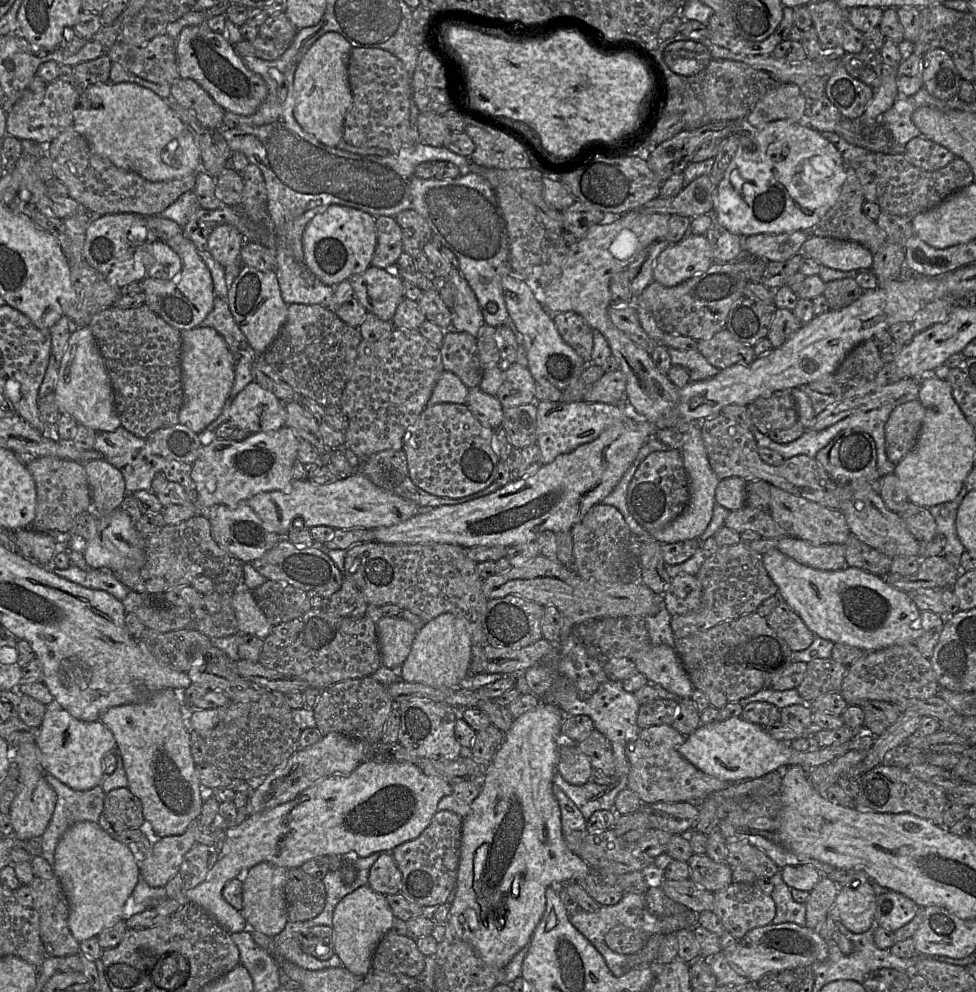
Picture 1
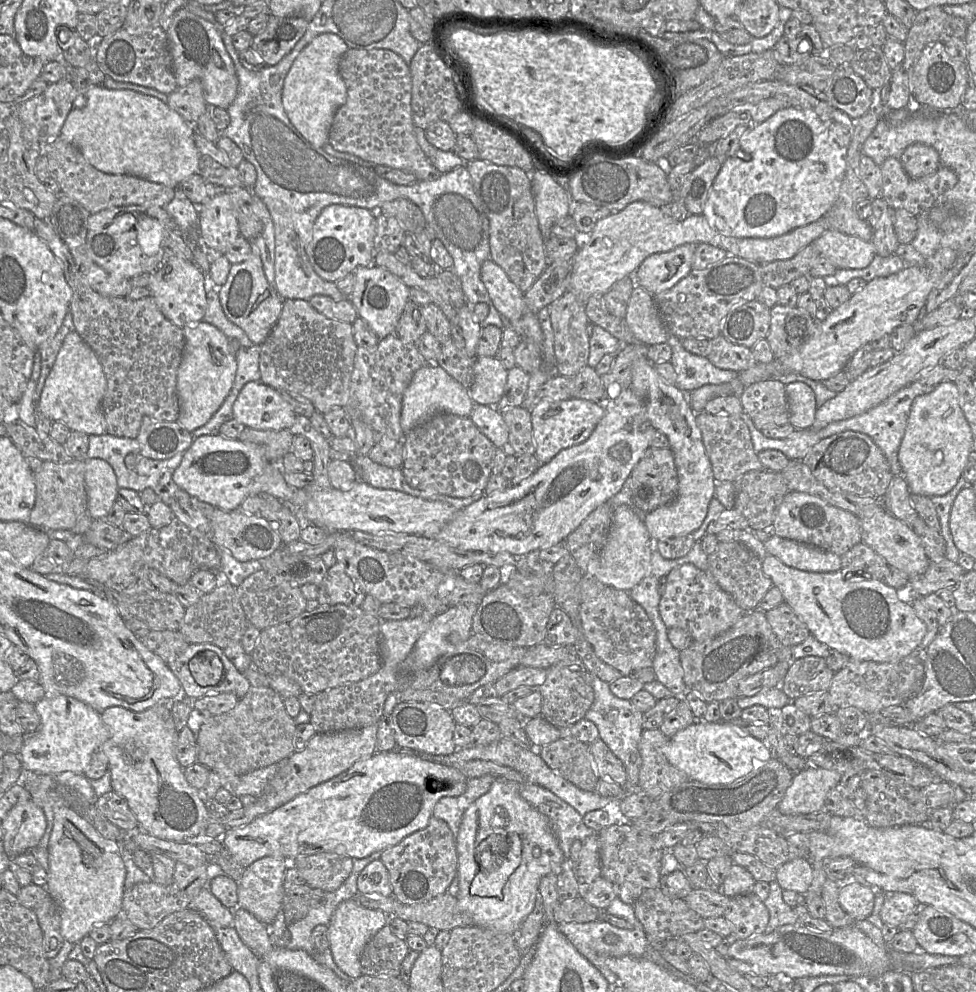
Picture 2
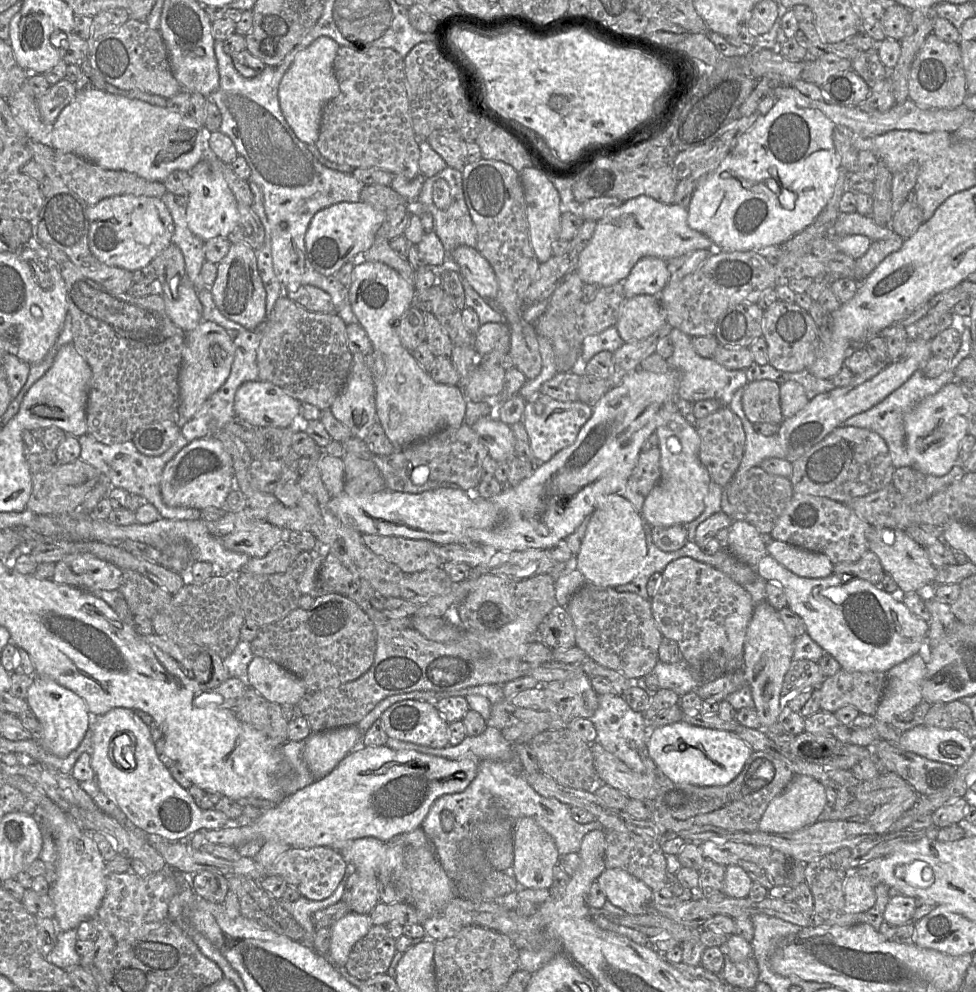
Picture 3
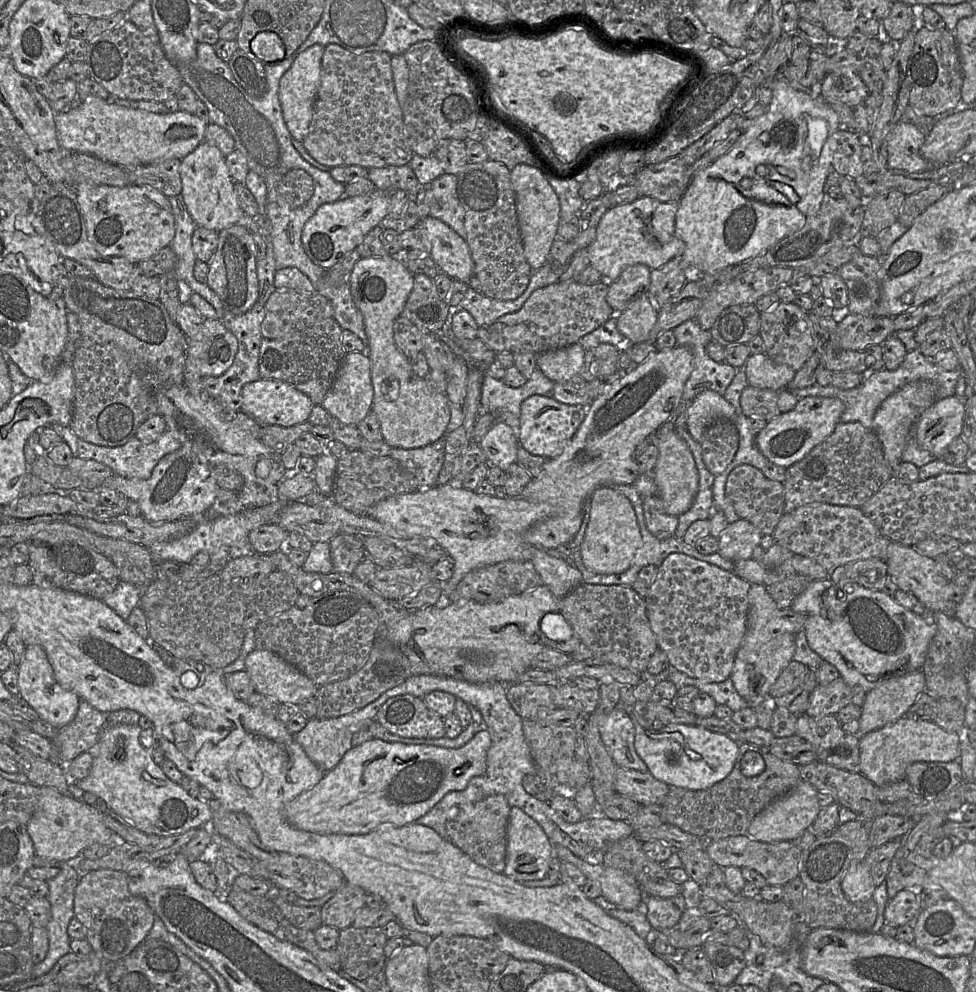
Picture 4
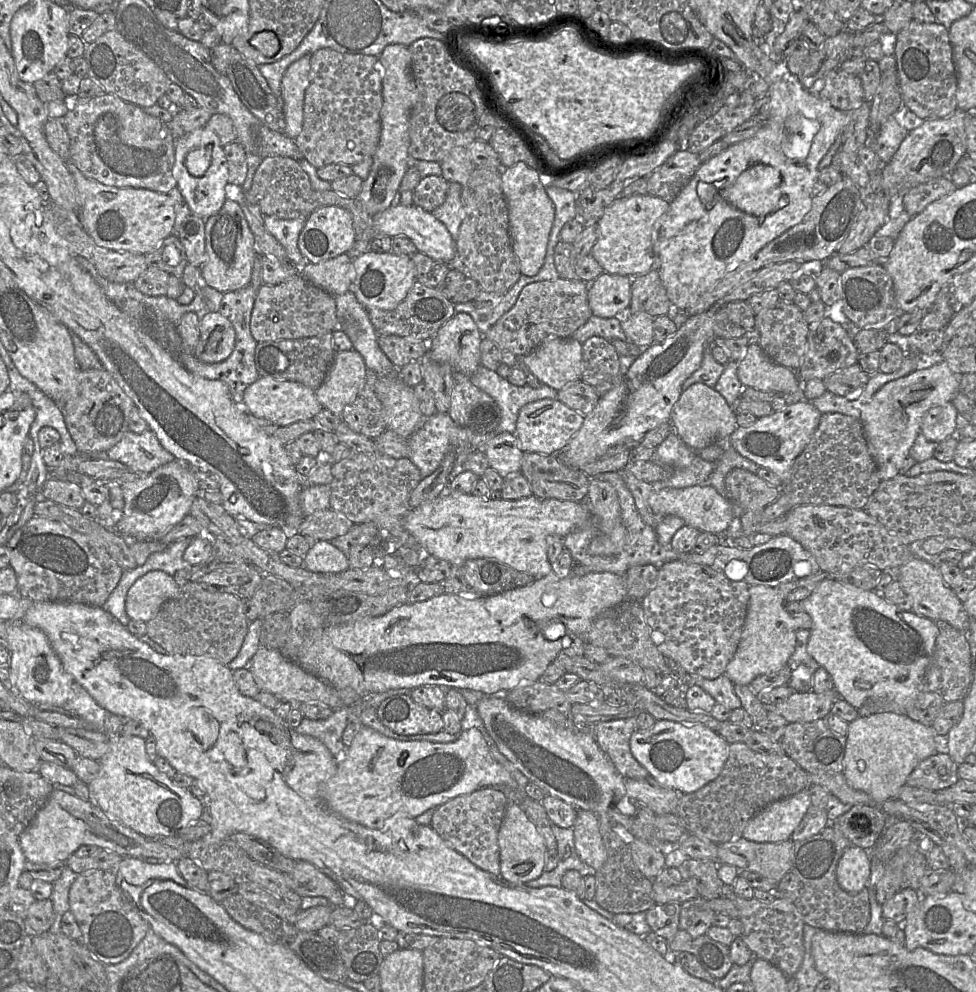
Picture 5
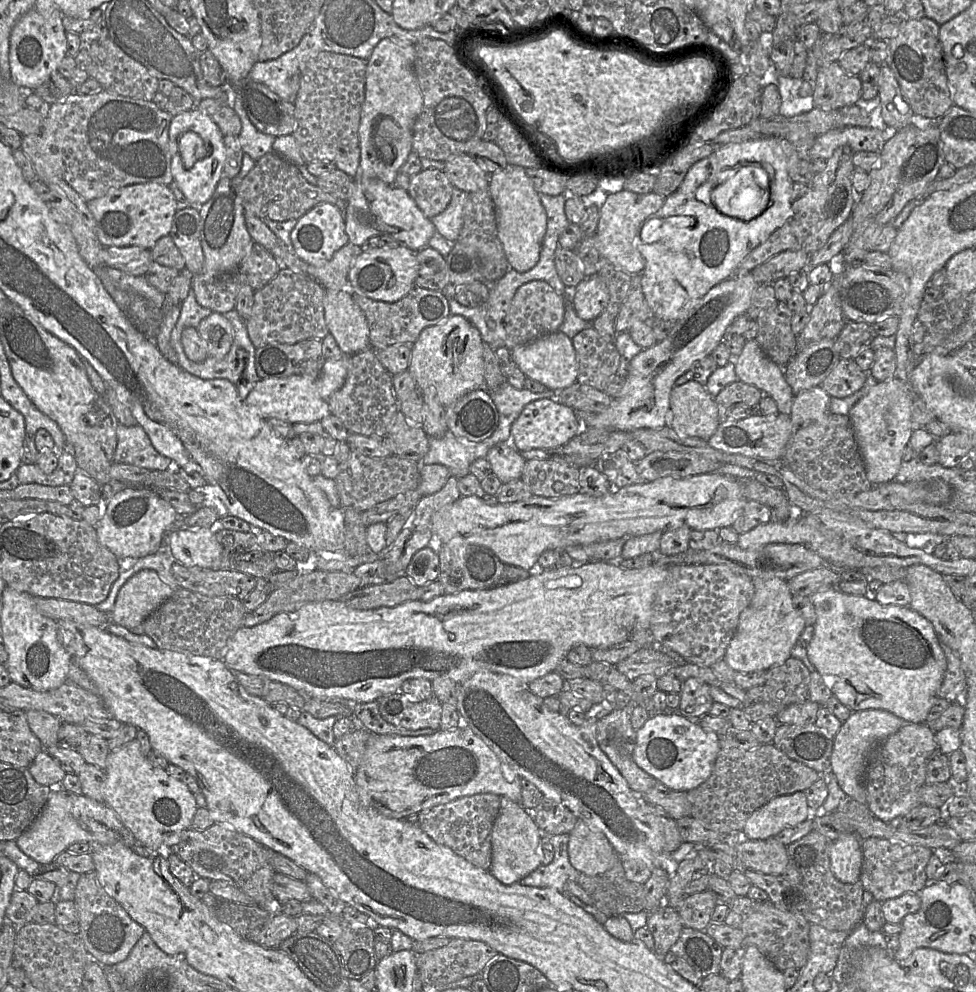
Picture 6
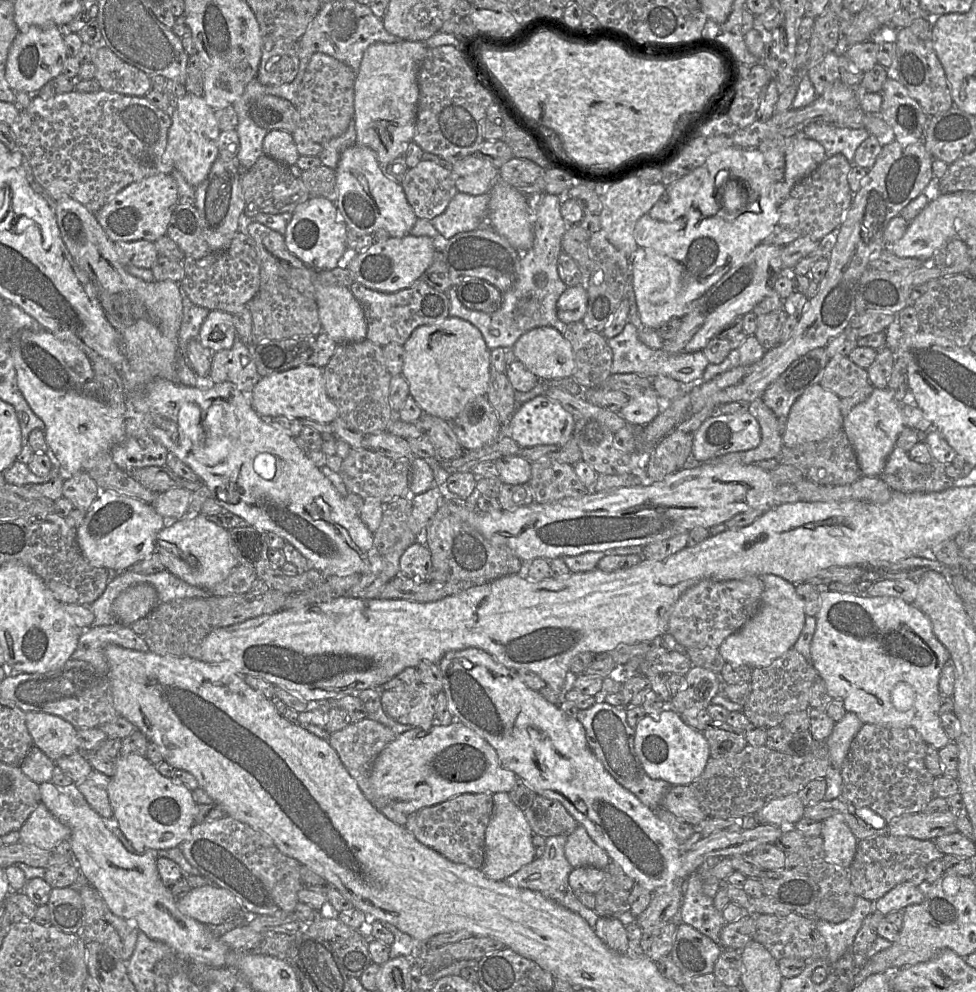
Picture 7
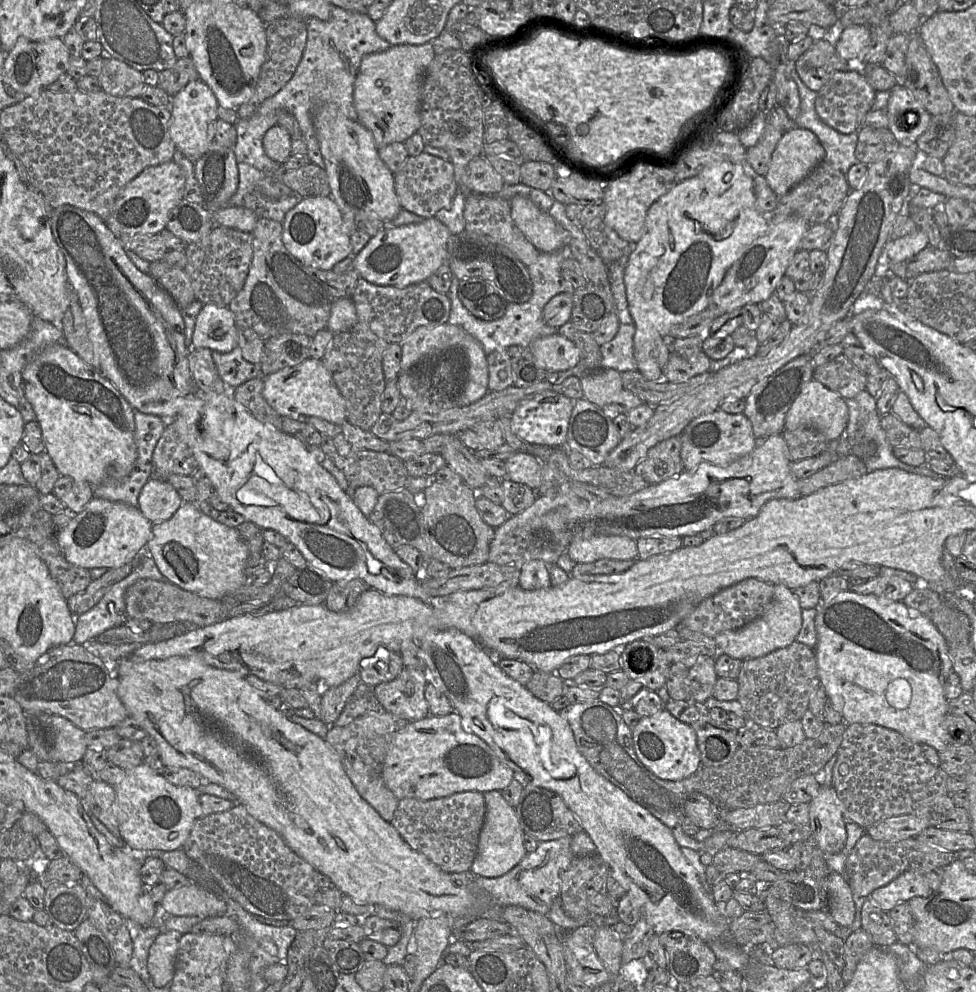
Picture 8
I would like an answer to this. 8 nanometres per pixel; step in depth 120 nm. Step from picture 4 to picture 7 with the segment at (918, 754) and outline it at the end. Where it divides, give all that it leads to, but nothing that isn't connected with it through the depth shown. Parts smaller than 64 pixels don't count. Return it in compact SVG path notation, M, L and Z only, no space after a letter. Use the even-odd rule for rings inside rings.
M847 712L842 720L835 724L831 735L826 740L830 763L835 769L841 770L851 743L862 726L863 722L852 712Z

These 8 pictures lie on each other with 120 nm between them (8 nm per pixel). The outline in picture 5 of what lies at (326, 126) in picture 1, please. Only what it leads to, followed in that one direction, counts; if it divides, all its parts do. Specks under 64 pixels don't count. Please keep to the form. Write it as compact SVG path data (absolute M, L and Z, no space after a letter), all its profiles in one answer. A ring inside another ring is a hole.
M311 55L293 62L282 78L284 98L285 134L295 140L301 133L304 121L305 92L309 86Z

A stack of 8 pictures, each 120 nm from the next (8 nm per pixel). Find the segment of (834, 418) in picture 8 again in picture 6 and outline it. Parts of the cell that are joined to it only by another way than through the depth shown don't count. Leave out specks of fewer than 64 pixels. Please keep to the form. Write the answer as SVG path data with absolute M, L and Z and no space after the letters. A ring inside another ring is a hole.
M821 386L797 394L790 413L796 430L812 422L825 421L829 413L830 400L831 397Z

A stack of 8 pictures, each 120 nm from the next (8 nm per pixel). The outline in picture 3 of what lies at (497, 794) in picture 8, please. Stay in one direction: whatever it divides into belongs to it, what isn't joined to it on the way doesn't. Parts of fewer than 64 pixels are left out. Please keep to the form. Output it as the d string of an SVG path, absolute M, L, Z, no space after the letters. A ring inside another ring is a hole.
M520 817L513 825L513 864L511 873L517 882L530 889L549 889L553 881L553 867L559 853L550 834L530 817Z

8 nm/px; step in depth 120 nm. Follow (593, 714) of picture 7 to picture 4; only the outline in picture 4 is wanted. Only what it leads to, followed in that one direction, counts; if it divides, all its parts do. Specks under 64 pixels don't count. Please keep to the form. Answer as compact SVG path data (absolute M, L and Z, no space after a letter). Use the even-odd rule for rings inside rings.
M614 708L599 722L602 742L617 766L648 772L648 767L634 747L635 727L632 718L623 708Z

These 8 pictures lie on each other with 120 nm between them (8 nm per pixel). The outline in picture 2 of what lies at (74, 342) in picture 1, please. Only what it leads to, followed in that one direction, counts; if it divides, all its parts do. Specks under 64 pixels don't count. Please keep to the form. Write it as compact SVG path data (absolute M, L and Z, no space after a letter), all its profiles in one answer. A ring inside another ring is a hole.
M73 331L63 341L45 381L37 409L52 422L61 422L71 431L82 432L88 436L107 434L101 406L106 389L106 377L97 355L81 336Z

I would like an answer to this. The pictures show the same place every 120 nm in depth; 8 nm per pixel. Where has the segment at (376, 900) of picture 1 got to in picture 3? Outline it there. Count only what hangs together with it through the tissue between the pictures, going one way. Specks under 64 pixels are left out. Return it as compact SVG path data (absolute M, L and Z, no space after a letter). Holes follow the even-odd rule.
M349 912L336 921L331 929L329 958L345 967L354 944L363 938L373 926L369 914Z

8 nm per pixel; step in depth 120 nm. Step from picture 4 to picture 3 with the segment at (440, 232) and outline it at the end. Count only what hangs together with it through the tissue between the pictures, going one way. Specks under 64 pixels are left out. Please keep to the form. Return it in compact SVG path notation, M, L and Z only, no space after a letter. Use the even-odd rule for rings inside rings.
M459 246L452 251L451 257L461 276L483 299L496 297L498 282L495 272L476 248Z

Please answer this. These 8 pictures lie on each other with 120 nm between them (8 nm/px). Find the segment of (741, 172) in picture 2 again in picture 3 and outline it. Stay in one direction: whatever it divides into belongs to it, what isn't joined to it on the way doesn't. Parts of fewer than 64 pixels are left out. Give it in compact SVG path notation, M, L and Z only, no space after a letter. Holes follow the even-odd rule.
M779 98L767 114L760 115L752 126L740 136L737 144L730 150L718 168L711 175L697 183L687 208L689 227L709 237L714 244L715 250L726 252L763 251L766 257L772 260L775 259L778 255L778 247L810 226L833 196L840 171L843 169L841 157L833 140L835 125L832 120L818 109L801 107L791 98Z

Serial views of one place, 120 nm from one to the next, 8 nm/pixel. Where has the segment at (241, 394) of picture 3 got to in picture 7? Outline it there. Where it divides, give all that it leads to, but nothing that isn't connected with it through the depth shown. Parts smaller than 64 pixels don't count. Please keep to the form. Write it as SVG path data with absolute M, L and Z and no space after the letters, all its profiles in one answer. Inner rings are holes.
M301 365L262 377L248 396L252 407L261 417L285 416L331 423L339 416L338 407L326 393L323 368L317 365Z

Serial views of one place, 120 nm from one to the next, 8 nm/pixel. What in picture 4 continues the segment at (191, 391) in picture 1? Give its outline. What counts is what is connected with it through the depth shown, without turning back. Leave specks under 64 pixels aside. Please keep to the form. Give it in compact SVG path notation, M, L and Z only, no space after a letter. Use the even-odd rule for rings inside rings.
M206 319L197 336L188 339L185 372L215 377L232 365L238 350L235 335L220 319Z

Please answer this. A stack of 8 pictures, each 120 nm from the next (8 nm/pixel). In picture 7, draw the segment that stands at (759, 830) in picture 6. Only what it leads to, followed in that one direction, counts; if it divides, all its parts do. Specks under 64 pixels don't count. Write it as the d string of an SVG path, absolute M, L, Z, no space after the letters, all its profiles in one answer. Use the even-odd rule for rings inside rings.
M797 794L775 798L755 814L760 824L792 827L804 817L805 806Z

